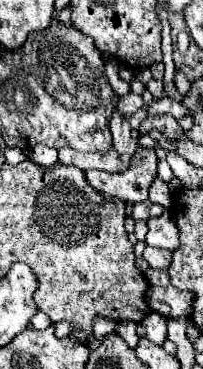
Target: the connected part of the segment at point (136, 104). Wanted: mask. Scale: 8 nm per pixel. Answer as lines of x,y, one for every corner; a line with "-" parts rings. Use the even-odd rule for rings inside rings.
125,94
125,96
121,96
119,98
119,102
117,102
117,110
127,118
127,116
131,116
133,112
137,112
139,108
143,108
145,106
145,102
143,102
143,98
141,96
137,96
137,94

